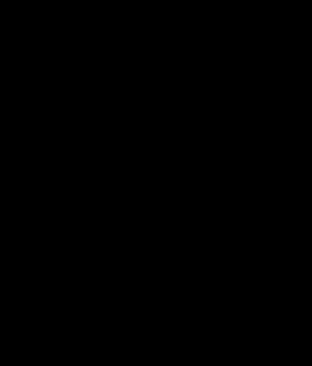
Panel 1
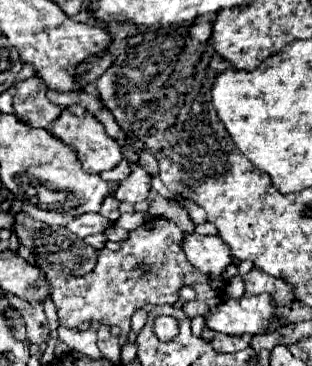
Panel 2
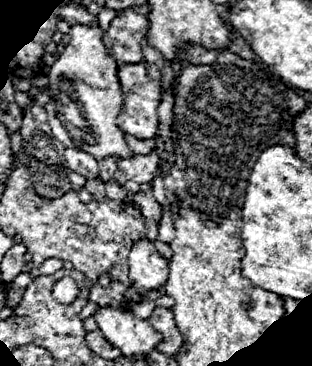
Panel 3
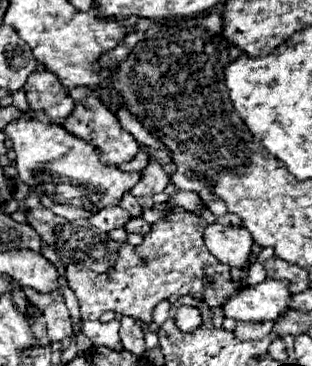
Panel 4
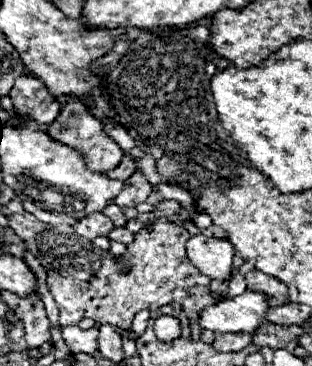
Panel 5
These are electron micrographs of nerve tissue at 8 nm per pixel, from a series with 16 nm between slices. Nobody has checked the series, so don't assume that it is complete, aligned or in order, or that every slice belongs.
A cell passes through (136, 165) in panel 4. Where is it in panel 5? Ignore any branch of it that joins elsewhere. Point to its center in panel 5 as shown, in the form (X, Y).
(128, 167)

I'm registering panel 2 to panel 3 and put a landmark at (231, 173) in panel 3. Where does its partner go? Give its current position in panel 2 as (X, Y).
(204, 128)

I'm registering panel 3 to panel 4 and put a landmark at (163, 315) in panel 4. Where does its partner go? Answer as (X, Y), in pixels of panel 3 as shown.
(50, 271)

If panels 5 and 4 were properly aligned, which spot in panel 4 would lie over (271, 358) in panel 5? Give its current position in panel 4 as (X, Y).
(293, 345)

